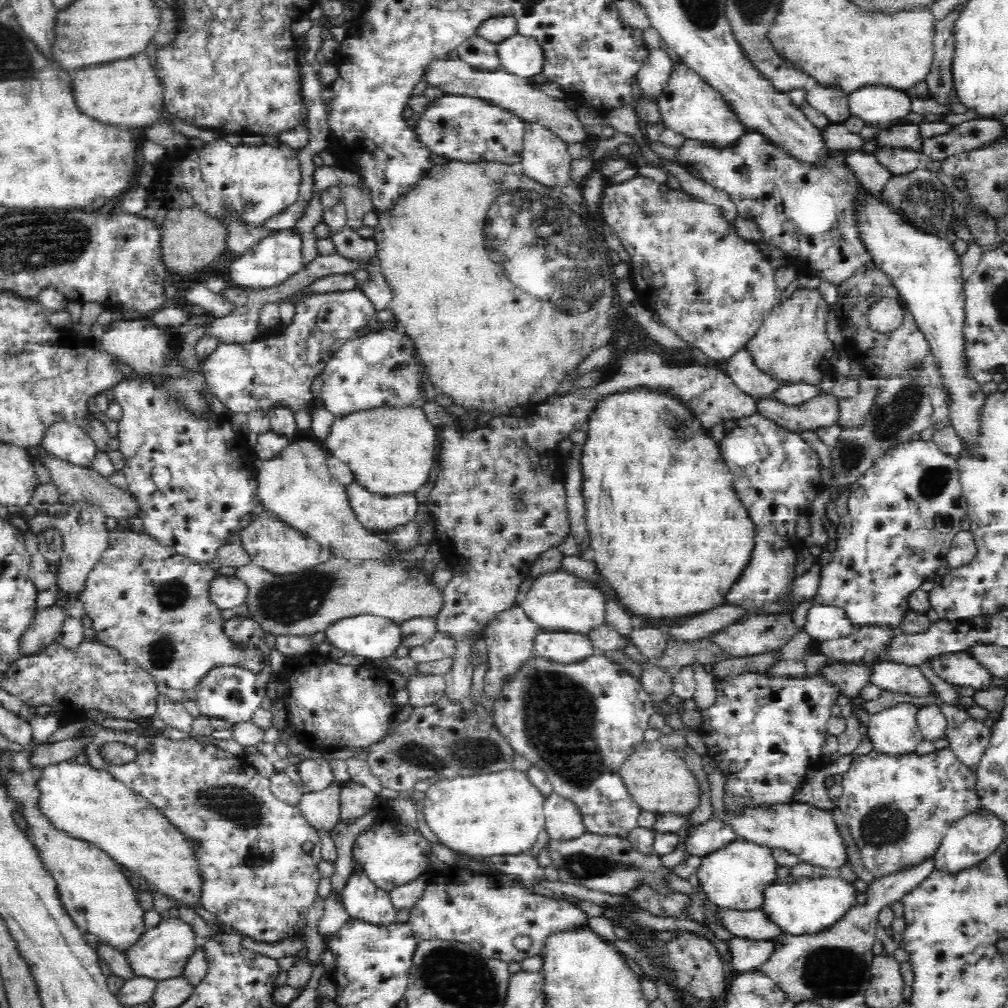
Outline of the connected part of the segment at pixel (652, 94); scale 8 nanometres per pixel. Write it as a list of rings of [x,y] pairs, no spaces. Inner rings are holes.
[[[665,48],[648,50],[645,53],[639,72],[636,74],[645,97],[655,98],[659,96],[668,84],[674,69],[674,62]]]

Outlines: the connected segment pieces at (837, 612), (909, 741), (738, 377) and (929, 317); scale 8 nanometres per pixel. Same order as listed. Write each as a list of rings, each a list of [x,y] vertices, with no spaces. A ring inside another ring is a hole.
[[[816,602],[808,610],[803,630],[816,641],[846,636],[853,627],[842,608]]]
[[[900,703],[870,715],[867,735],[873,749],[892,756],[914,753],[924,740],[917,726],[918,710],[916,706]]]
[[[747,345],[734,352],[722,365],[727,375],[750,396],[771,398],[772,392],[778,388],[780,382],[775,381],[769,374],[760,370],[754,362],[754,357],[747,349]]]
[[[859,186],[859,192],[851,197],[851,213],[854,215],[854,225],[860,243],[868,253],[869,263],[889,276],[892,284],[901,293],[906,308],[910,310],[912,317],[929,340],[929,348],[933,349],[934,356],[941,366],[945,383],[949,386],[953,400],[950,424],[953,425],[959,436],[962,436],[963,433],[974,433],[976,410],[982,404],[985,393],[974,379],[962,377],[960,367],[958,367],[960,356],[964,355],[964,348],[962,348],[963,283],[960,259],[953,250],[950,239],[942,240],[937,235],[923,233],[912,223],[908,223],[902,214],[898,214],[898,209],[894,207],[892,201],[886,201],[881,193],[870,193],[869,189],[864,189],[862,186]]]

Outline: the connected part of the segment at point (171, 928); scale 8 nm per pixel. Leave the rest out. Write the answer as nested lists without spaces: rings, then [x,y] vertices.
[[[168,917],[160,921],[158,926],[148,929],[142,940],[127,953],[128,962],[138,977],[147,976],[152,980],[163,981],[169,978],[182,977],[186,963],[199,946],[196,929],[180,917]]]

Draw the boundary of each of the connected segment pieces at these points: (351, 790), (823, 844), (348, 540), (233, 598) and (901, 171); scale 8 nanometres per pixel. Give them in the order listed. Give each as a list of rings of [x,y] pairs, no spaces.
[[[350,780],[341,790],[341,820],[349,823],[368,813],[378,794],[362,784]]]
[[[794,803],[755,808],[746,811],[740,819],[726,820],[740,840],[750,840],[768,848],[785,848],[795,854],[800,862],[807,865],[837,873],[842,866],[848,864],[848,846],[838,831],[830,811],[817,808],[812,804]]]
[[[310,436],[299,438],[280,452],[280,455],[270,459],[254,454],[253,463],[257,477],[258,504],[262,506],[262,512],[270,513],[271,518],[305,533],[306,536],[318,541],[322,546],[327,546],[336,556],[342,558],[380,557],[388,552],[395,552],[396,549],[382,541],[379,534],[373,534],[358,520],[349,503],[347,486],[340,484],[329,473],[325,453],[318,448]]]
[[[218,575],[211,588],[213,601],[222,610],[230,610],[249,602],[249,585],[234,575]]]
[[[880,144],[877,146],[875,157],[880,165],[890,170],[894,175],[904,175],[921,167],[922,158],[919,152],[910,148]]]

